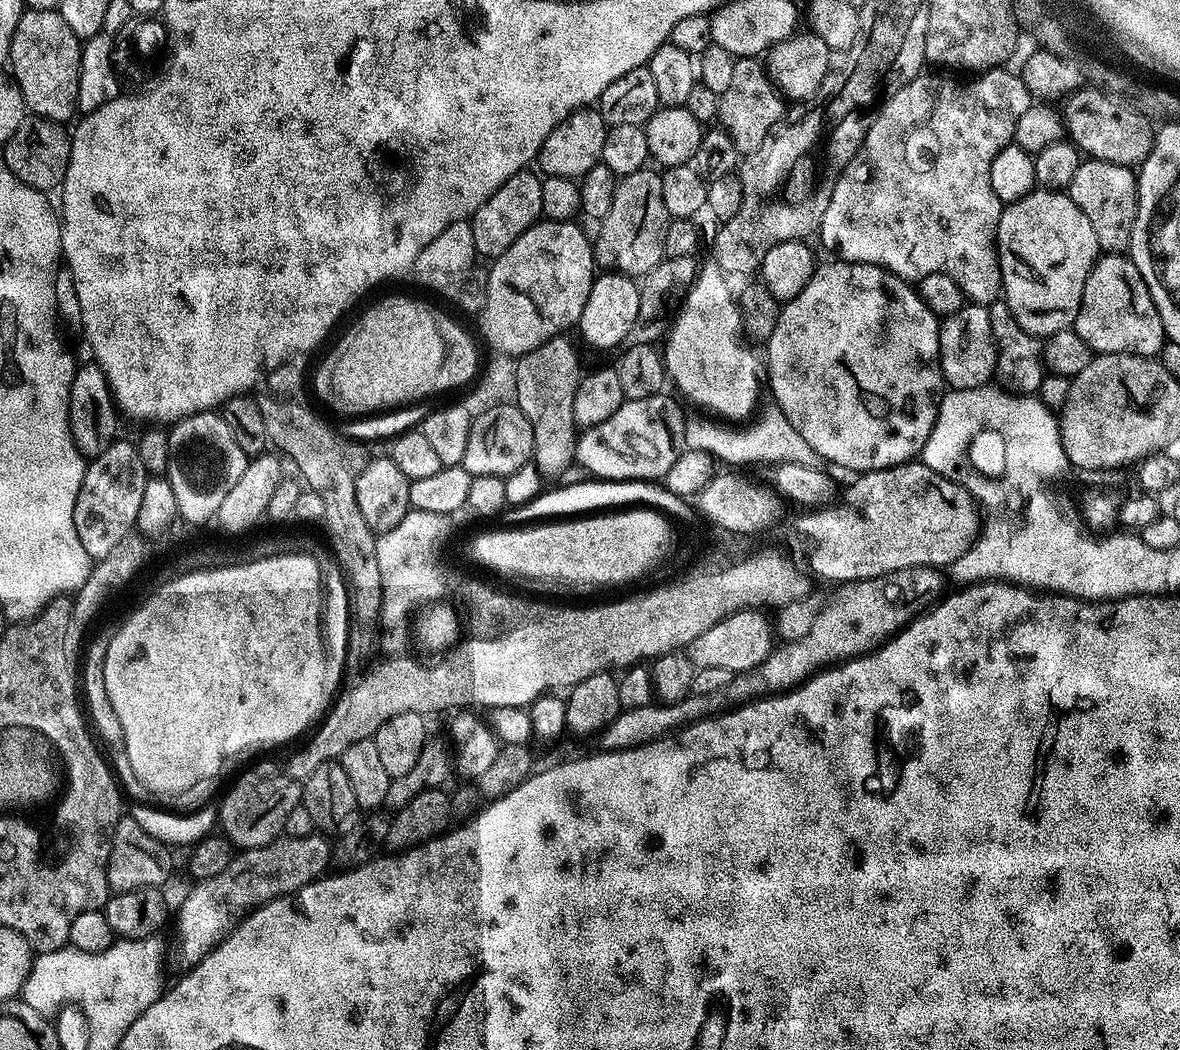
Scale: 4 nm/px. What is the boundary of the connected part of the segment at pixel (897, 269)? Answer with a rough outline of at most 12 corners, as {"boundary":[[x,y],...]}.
{"boundary":[[1006,67],[915,76],[818,239],[1002,296],[990,166],[1034,102]]}

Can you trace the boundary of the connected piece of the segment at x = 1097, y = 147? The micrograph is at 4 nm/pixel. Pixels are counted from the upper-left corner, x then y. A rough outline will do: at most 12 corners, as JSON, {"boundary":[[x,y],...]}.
{"boundary":[[1085,86],[1063,103],[1063,131],[1085,157],[1136,166],[1145,117]]}

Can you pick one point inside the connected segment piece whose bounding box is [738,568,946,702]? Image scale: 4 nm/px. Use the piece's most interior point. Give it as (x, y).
(868, 611)

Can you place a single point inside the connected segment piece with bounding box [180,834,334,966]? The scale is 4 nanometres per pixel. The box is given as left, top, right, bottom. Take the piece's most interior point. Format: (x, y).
(214, 907)

